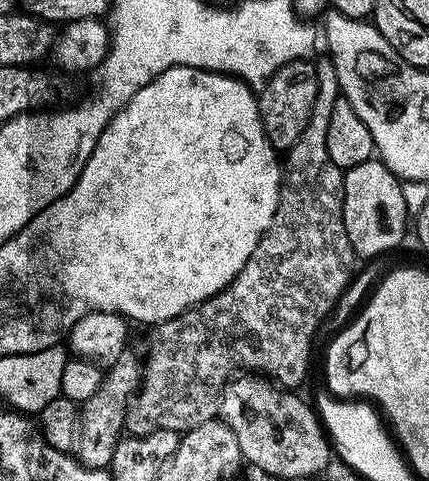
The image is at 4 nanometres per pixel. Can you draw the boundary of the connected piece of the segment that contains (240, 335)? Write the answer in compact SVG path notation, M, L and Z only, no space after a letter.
M322 57L316 60L317 80L319 81L319 93L315 101L315 109L311 113L311 121L307 129L299 137L299 141L288 148L287 154L283 159L283 186L281 189L281 200L277 206L277 212L273 218L273 224L267 229L267 233L259 241L253 256L243 265L243 269L238 273L233 282L218 295L212 295L207 301L194 307L192 311L185 311L179 317L175 317L166 323L156 324L152 328L153 336L149 339L149 352L143 355L143 374L141 376L141 385L135 396L135 406L127 420L127 427L134 436L140 437L151 433L152 431L176 431L184 433L195 429L195 425L203 425L209 419L218 418L219 400L221 398L221 389L234 378L238 373L260 373L268 377L272 382L285 389L297 389L297 386L305 379L305 374L309 371L309 354L313 351L313 338L317 335L317 330L321 327L321 322L333 311L333 306L341 299L341 294L349 287L349 282L353 279L353 262L355 256L353 246L347 237L347 229L343 225L343 181L345 180L342 168L331 161L331 156L327 153L327 124L331 122L331 109L335 109L335 101L339 98L339 88L337 85L337 73L335 65L328 58Z

